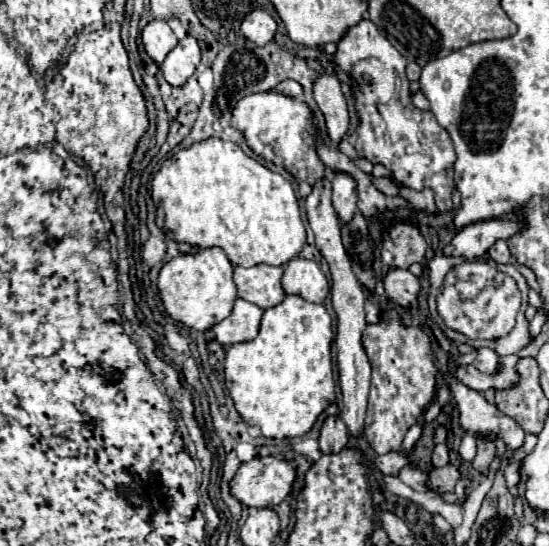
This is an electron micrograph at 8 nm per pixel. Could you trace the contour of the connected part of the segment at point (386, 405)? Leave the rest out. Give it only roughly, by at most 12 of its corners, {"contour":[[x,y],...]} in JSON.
{"contour":[[398,308],[368,324],[366,440],[400,450],[436,398],[436,352]]}

